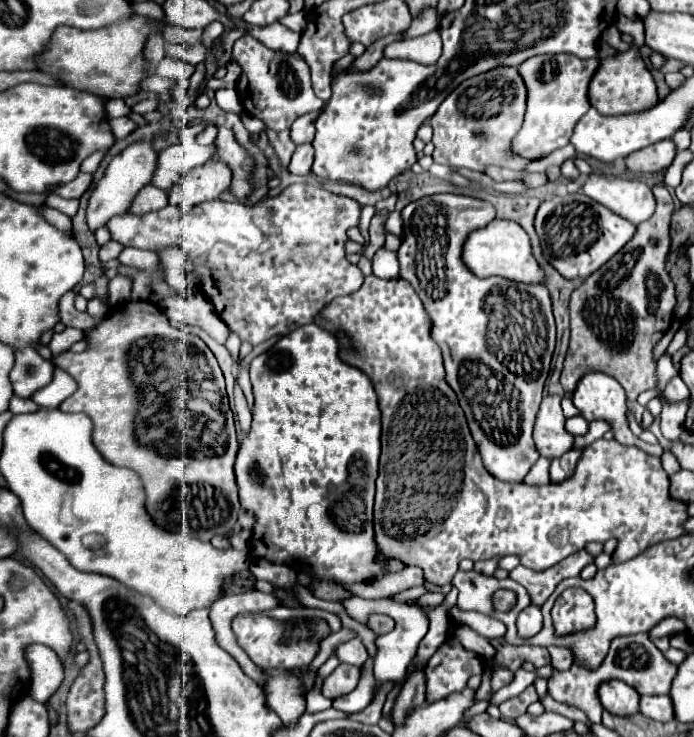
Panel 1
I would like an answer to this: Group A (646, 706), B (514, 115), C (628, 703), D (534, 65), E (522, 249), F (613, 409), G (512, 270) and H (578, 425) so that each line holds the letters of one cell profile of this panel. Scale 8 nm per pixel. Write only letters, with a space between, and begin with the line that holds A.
A
B
C
D
E G
F
H

